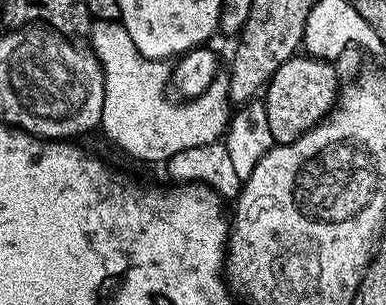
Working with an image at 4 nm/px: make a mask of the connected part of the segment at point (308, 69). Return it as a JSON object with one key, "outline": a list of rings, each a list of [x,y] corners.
{"outline":[[[298,54],[283,62],[263,89],[273,143],[295,142],[295,138],[322,123],[337,101],[338,89],[339,79],[330,61],[319,60],[308,54]]]}

